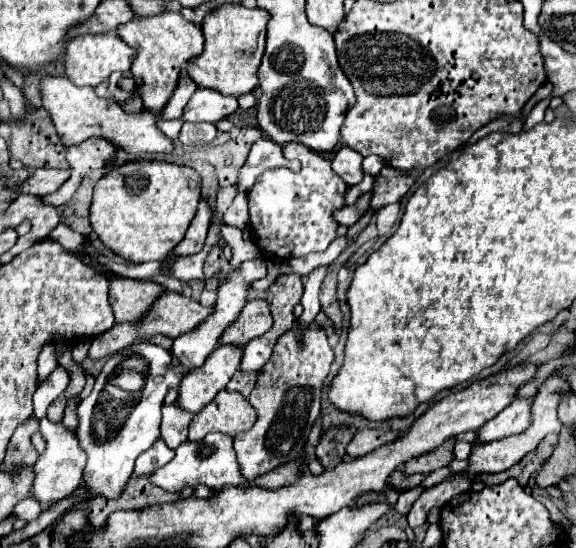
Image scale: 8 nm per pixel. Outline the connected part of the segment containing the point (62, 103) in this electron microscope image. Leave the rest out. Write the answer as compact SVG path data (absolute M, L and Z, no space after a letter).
M44 78L42 80L44 108L50 112L62 144L74 146L88 138L106 138L114 146L128 154L172 154L174 142L170 142L158 128L156 120L146 114L126 114L120 106L110 104L108 99L98 98L90 86L74 86L68 78Z

